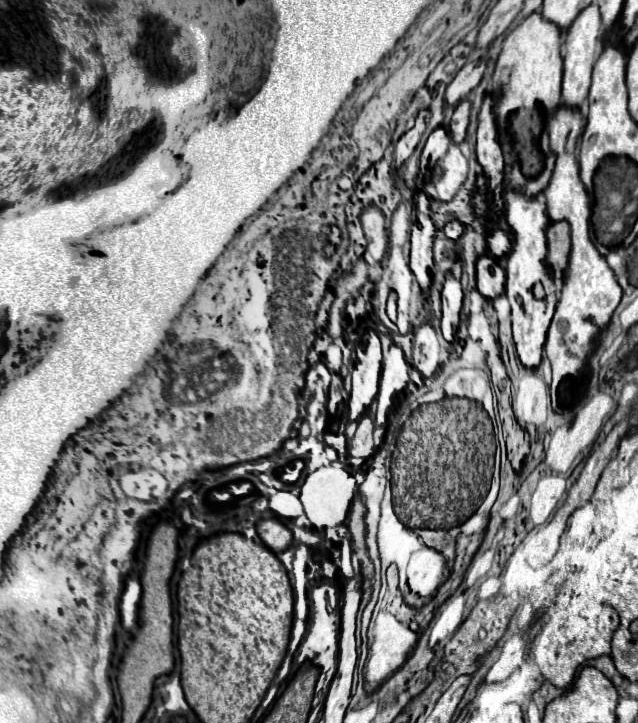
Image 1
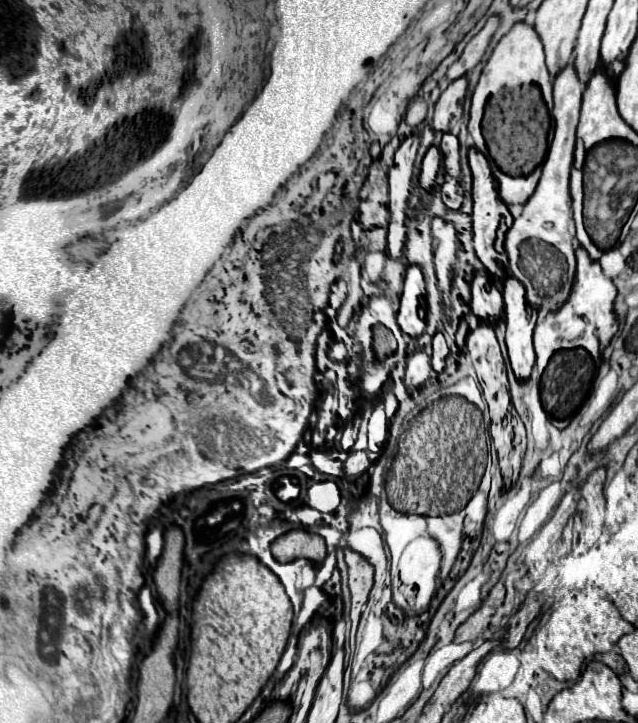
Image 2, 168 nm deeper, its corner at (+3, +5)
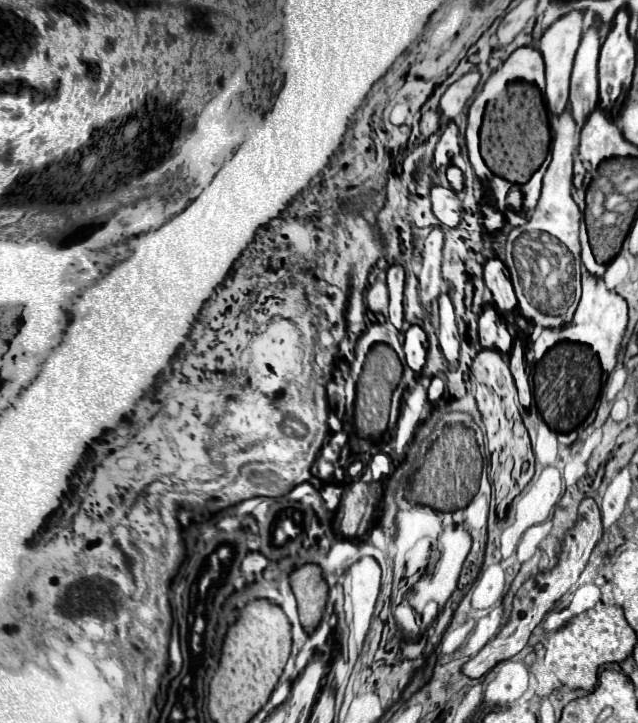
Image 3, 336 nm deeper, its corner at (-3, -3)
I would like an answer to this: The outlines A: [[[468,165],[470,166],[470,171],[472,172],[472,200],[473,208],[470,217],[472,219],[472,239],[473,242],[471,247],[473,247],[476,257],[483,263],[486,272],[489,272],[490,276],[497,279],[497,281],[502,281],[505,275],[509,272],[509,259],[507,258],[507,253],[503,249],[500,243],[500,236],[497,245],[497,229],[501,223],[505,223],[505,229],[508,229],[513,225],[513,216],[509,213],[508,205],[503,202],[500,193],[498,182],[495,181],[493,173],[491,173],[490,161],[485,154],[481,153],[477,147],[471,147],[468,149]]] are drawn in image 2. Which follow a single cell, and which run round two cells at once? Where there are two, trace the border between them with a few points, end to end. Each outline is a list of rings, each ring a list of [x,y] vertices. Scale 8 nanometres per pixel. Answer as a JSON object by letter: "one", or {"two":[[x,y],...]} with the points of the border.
{"A":"one"}

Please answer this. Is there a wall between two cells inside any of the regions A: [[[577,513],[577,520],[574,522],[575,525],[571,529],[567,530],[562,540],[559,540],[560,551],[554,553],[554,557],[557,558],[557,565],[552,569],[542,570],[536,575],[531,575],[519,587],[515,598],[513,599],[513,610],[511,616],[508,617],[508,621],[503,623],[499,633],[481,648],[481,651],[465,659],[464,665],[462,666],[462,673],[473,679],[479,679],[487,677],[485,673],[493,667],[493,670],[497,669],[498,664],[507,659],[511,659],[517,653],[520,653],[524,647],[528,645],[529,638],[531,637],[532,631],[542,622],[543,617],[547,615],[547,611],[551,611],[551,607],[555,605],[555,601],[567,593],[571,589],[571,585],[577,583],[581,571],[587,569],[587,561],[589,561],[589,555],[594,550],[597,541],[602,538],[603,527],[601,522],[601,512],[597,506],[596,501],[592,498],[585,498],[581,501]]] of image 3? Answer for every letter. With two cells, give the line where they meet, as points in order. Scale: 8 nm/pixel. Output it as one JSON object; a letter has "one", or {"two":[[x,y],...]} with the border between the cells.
{"A":"one"}

